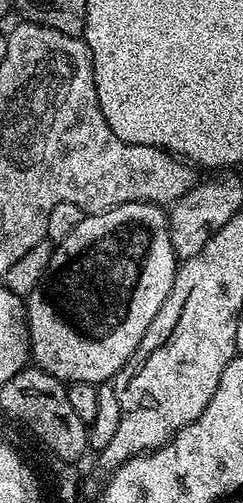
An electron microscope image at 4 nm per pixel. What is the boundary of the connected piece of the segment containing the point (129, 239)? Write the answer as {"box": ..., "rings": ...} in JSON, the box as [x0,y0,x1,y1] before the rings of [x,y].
{"box":[26,202,178,386],"rings":[[[130,202],[105,212],[85,215],[84,220],[78,222],[78,226],[74,226],[74,231],[71,234],[66,234],[66,238],[55,245],[47,272],[38,282],[38,286],[34,286],[34,290],[26,298],[30,356],[35,367],[42,369],[43,372],[54,378],[63,380],[65,385],[86,382],[99,386],[111,381],[116,373],[122,370],[122,366],[126,366],[126,362],[142,342],[142,334],[146,334],[146,326],[150,326],[150,322],[154,322],[154,314],[158,314],[158,310],[162,310],[162,302],[166,302],[166,294],[170,294],[170,286],[176,277],[177,267],[178,257],[168,233],[168,212],[161,205]]]}

